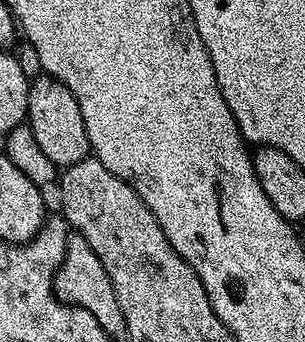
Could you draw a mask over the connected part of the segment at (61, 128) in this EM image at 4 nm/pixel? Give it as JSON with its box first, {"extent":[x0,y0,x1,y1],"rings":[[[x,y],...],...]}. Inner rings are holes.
{"extent":[26,75,91,167],"rings":[[[38,75],[38,78],[30,81],[26,115],[32,135],[36,135],[36,143],[40,145],[44,155],[52,159],[55,167],[80,163],[91,152],[84,119],[80,115],[80,107],[72,91],[68,91],[68,87],[64,87],[64,83],[60,83],[54,77]]]}

